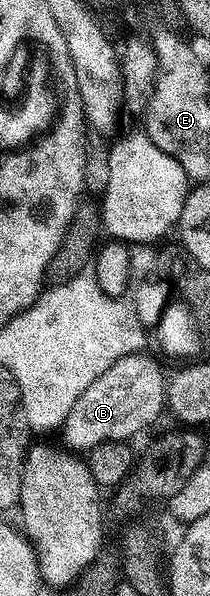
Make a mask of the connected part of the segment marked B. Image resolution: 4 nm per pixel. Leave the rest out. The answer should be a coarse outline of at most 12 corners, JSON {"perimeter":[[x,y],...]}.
{"perimeter":[[138,353],[85,388],[61,427],[83,454],[164,411],[165,376]]}

